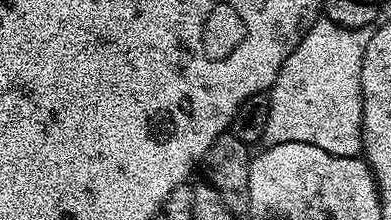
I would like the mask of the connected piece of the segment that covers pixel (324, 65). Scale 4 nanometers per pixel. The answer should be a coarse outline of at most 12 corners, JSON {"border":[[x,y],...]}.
{"border":[[320,17],[271,86],[268,144],[363,149],[371,31]]}

